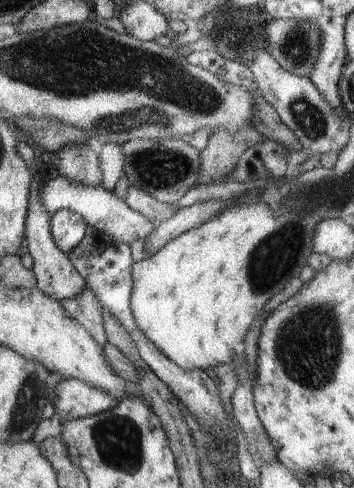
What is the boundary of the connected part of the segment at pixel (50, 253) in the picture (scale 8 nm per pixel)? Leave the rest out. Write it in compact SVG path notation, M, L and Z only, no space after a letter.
M35 190L31 196L31 208L29 208L29 220L27 220L27 246L31 256L35 258L35 276L37 276L37 286L47 294L53 296L55 300L63 302L69 298L79 298L83 296L85 290L89 290L89 284L85 280L85 276L79 272L79 268L75 268L71 256L61 250L61 246L57 244L55 236L53 236L53 224L51 224L53 216L49 214L49 210L43 206L43 202L37 198Z

